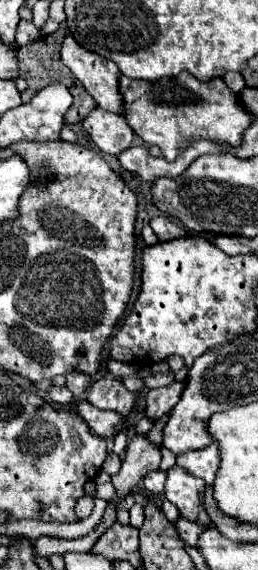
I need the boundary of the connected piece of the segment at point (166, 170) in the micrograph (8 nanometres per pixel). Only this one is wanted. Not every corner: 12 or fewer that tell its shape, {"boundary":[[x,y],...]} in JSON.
{"boundary":[[200,140],[174,162],[152,156],[148,148],[124,150],[118,160],[126,172],[146,182],[180,176],[194,158],[230,152],[222,144]]}

